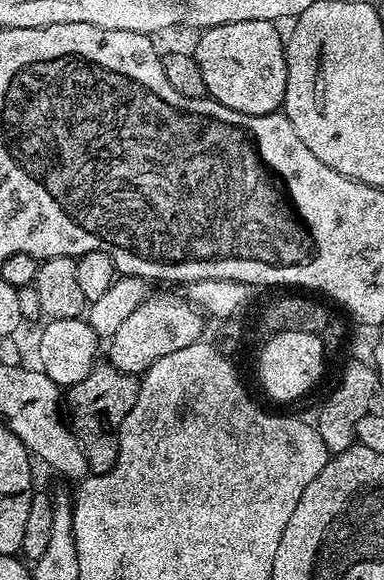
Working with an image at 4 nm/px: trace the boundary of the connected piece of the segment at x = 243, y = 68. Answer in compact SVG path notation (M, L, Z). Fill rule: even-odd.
M242 20L206 29L193 55L207 87L207 96L229 110L264 116L283 107L287 81L285 40L270 20Z

